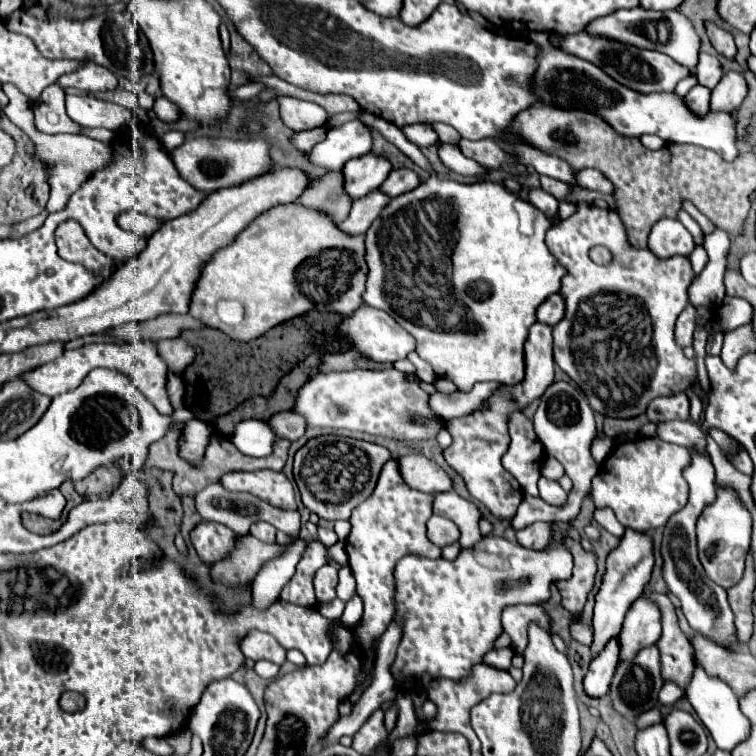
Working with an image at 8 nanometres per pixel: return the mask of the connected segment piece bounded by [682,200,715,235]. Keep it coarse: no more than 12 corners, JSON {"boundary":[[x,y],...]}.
{"boundary":[[684,200],[682,209],[697,221],[705,235],[715,225],[699,212],[690,201]]}

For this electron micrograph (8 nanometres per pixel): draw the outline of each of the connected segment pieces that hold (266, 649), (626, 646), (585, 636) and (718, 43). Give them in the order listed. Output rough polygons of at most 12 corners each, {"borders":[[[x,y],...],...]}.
{"borders":[[[267,632],[241,638],[245,658],[285,662],[285,650]],[[637,598],[619,640],[619,662],[661,636],[657,606]],[[571,620],[571,638],[589,646],[593,640],[591,626]],[[707,26],[713,48],[727,60],[735,60],[737,46],[731,32]]]}

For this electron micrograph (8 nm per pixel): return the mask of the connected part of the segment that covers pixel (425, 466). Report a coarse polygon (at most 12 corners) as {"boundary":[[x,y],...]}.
{"boundary":[[423,454],[397,464],[403,482],[419,492],[451,488],[449,476]]}

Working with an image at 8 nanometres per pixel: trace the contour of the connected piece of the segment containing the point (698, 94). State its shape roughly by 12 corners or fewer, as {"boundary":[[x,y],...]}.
{"boundary":[[693,86],[685,104],[697,116],[709,112],[709,88]]}

